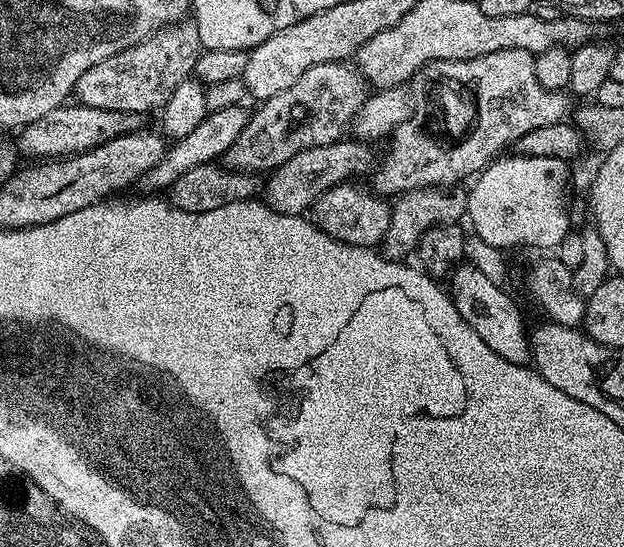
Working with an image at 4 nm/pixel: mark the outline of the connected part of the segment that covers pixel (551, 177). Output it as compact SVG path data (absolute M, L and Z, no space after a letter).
M510 154L510 159L499 157L476 176L477 184L467 195L467 219L473 222L472 234L487 245L508 247L549 247L555 249L571 230L569 223L569 167L564 159L555 157L523 157Z

